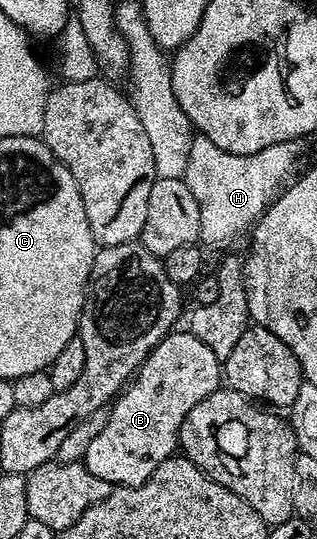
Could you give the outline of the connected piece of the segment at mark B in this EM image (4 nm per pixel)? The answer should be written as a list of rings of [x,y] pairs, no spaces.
[[[172,331],[160,341],[159,346],[153,350],[143,361],[139,367],[139,372],[131,378],[129,384],[115,397],[113,404],[110,406],[107,414],[107,422],[102,428],[101,433],[89,444],[89,449],[85,458],[87,470],[93,475],[97,475],[97,479],[105,479],[113,487],[122,487],[124,485],[140,485],[149,479],[149,475],[153,475],[153,471],[157,471],[157,467],[161,467],[161,463],[165,463],[165,459],[173,456],[179,449],[179,432],[181,431],[181,423],[185,423],[185,415],[189,415],[189,411],[193,411],[193,407],[197,407],[197,403],[201,403],[201,399],[205,399],[205,395],[209,395],[213,390],[220,388],[221,385],[221,363],[213,355],[213,351],[209,351],[209,347],[205,347],[205,343],[201,343],[201,339],[197,339],[190,331]]]

